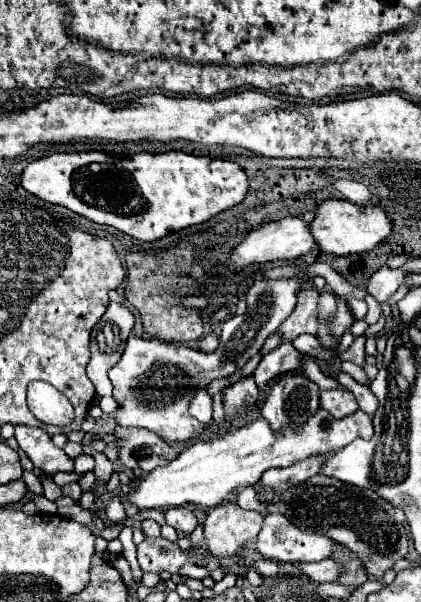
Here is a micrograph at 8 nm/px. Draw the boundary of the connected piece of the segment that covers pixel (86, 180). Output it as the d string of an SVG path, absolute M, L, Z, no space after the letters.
M82 151L56 153L30 163L22 173L22 187L44 201L62 205L94 223L116 227L118 231L140 241L158 241L168 233L204 223L210 217L242 203L248 193L248 175L238 163L212 157L196 157L182 151L168 151L158 155L138 153L132 157L112 157L100 151Z

